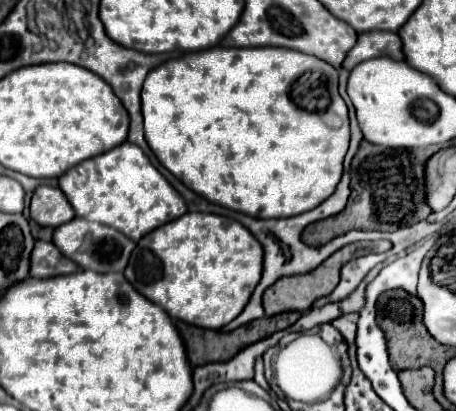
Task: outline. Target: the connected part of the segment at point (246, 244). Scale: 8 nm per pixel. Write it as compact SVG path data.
M187 212L181 218L159 226L157 230L143 236L125 268L125 278L139 290L145 298L159 304L167 310L171 318L219 330L229 324L233 318L241 314L247 306L255 286L261 280L263 272L263 246L255 240L255 236L237 220L217 214L203 212Z

